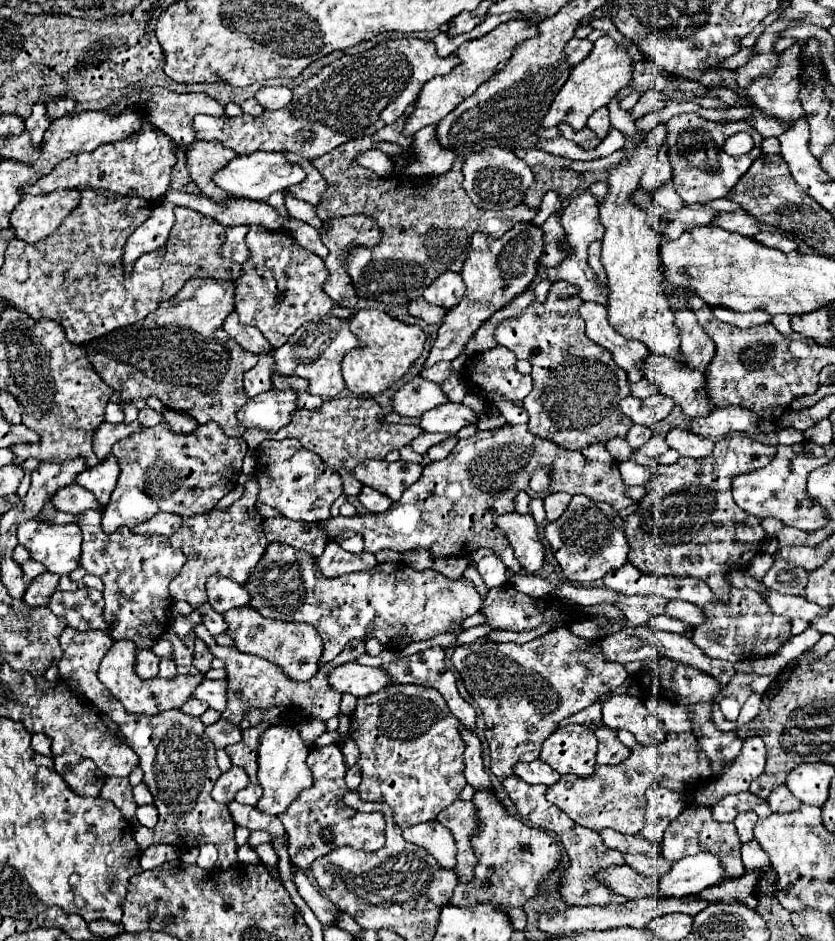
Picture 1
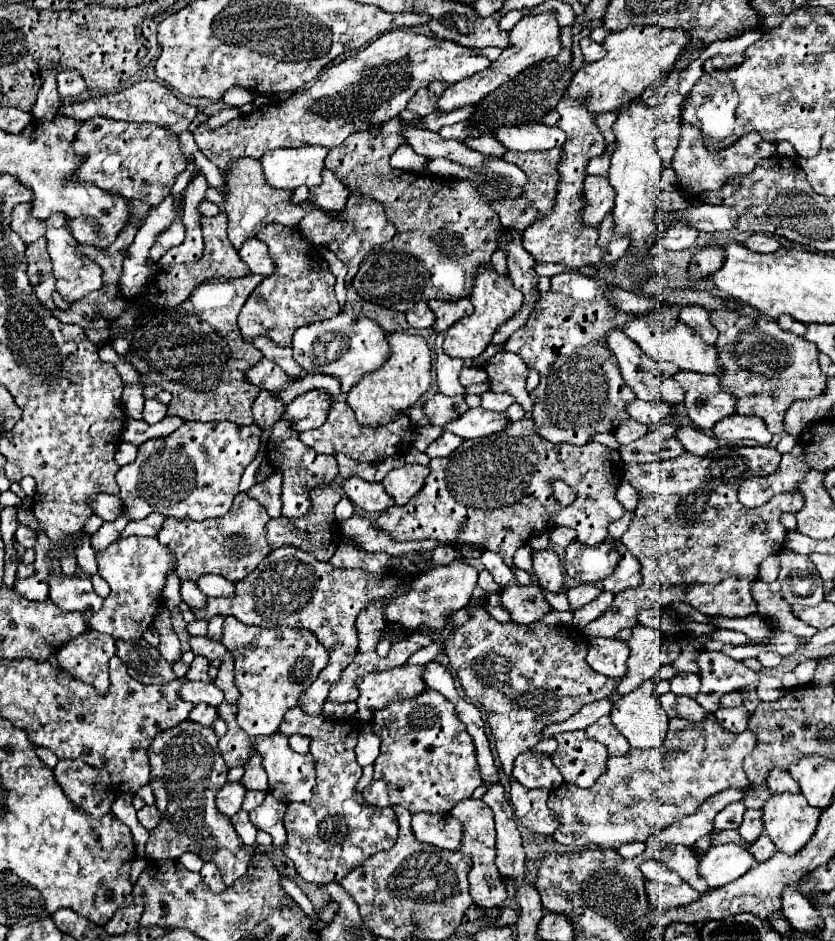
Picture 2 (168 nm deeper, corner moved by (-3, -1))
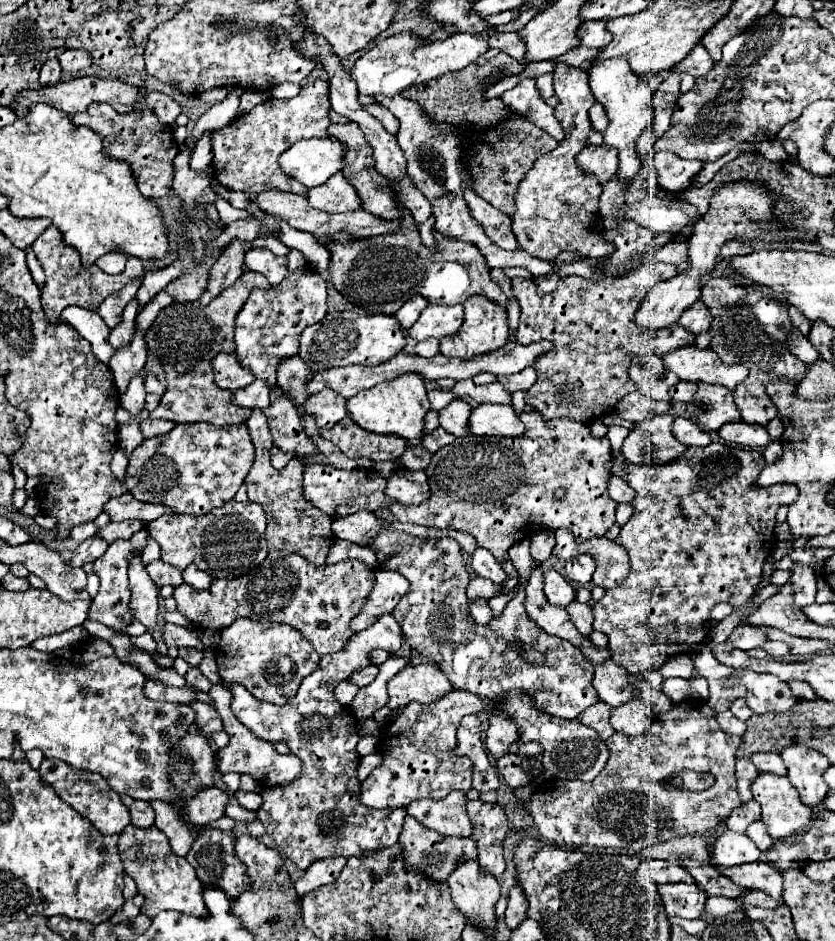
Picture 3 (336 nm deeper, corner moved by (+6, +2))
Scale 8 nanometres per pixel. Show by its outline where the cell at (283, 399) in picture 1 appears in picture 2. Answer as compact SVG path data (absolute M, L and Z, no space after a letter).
M314 389L314 391L308 391L308 393L296 397L294 403L284 407L286 411L284 411L282 419L292 421L296 431L316 429L316 427L324 425L332 403L334 403L334 399L326 391Z

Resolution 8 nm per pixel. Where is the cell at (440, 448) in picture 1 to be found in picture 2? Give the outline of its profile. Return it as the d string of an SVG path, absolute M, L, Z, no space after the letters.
M444 431L436 441L432 441L428 445L426 453L428 453L428 457L448 457L462 441L464 441L462 437L450 433L450 431Z

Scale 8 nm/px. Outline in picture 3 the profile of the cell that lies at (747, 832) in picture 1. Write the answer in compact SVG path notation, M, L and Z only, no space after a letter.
M749 800L747 804L741 804L739 808L735 808L735 810L731 812L731 816L727 818L727 826L729 826L729 830L743 834L743 832L747 830L747 826L749 826L751 822L759 820L759 818L761 818L761 808L759 808L759 804L757 804L755 800Z

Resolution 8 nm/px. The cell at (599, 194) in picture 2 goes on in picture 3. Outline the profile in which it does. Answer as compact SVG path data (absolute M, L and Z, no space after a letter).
M587 146L583 152L579 152L577 156L577 166L587 174L587 176L595 176L597 182L601 186L605 186L613 176L615 176L615 150L609 148L593 148Z

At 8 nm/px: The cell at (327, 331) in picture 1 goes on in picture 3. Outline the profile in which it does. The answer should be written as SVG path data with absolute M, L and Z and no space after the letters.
M335 312L327 314L321 322L307 326L301 332L299 356L311 370L317 368L337 368L337 366L379 366L391 356L399 354L405 346L405 336L401 334L399 320L387 314L357 314L357 312Z

